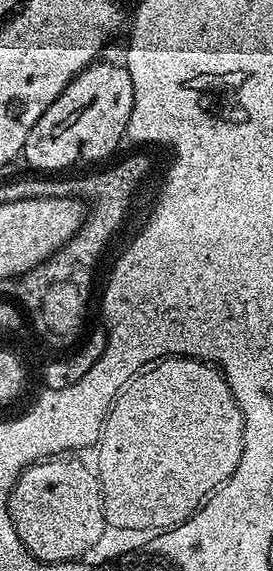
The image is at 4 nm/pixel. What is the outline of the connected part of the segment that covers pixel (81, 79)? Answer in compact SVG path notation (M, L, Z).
M98 61L84 67L51 101L47 113L35 121L35 129L27 133L23 152L34 172L65 173L76 163L100 164L100 159L113 155L126 138L127 121L133 108L131 73L120 62Z

